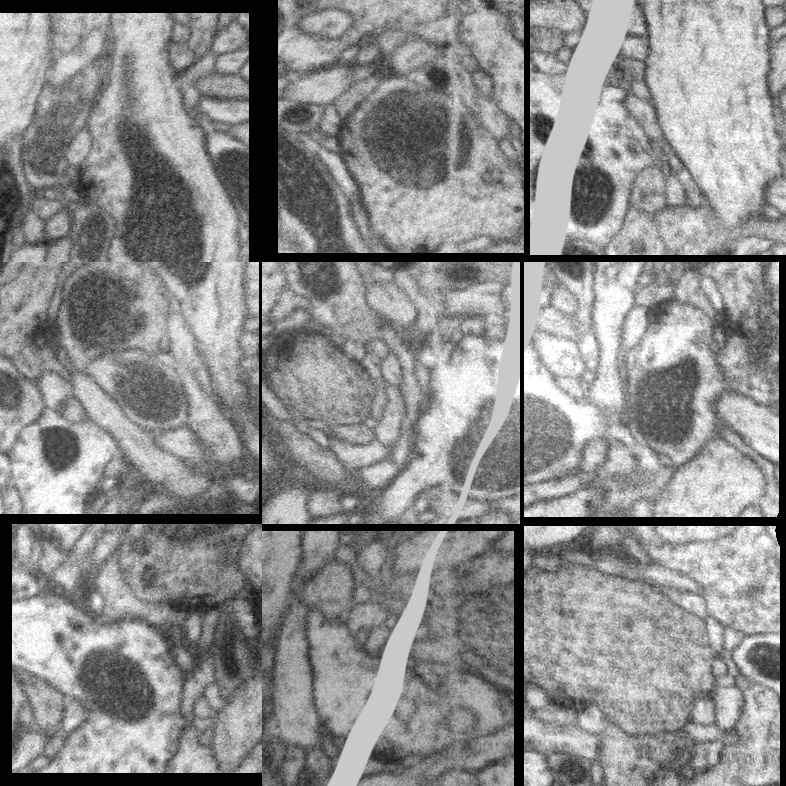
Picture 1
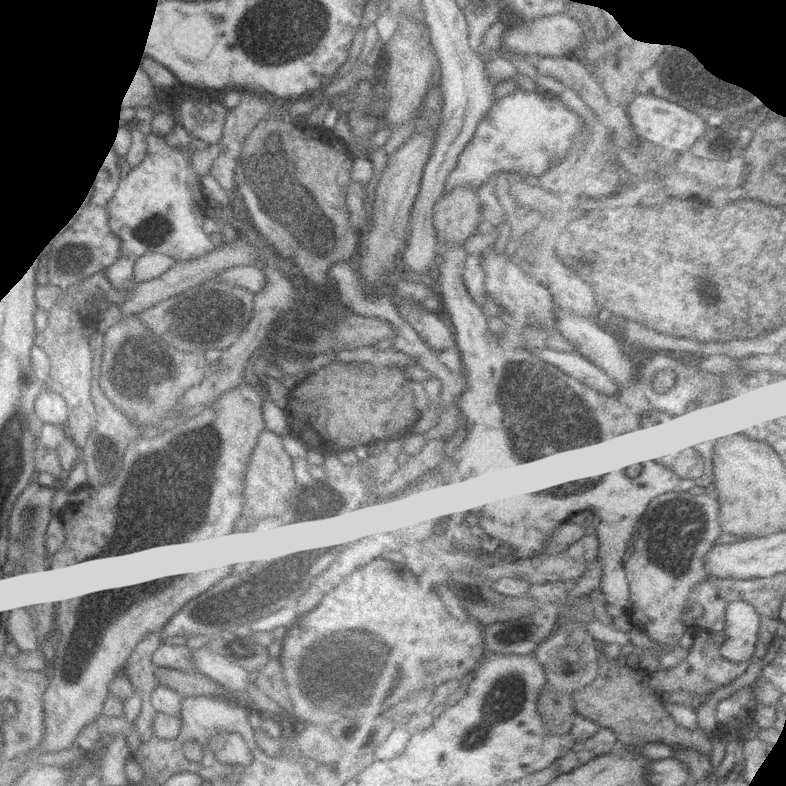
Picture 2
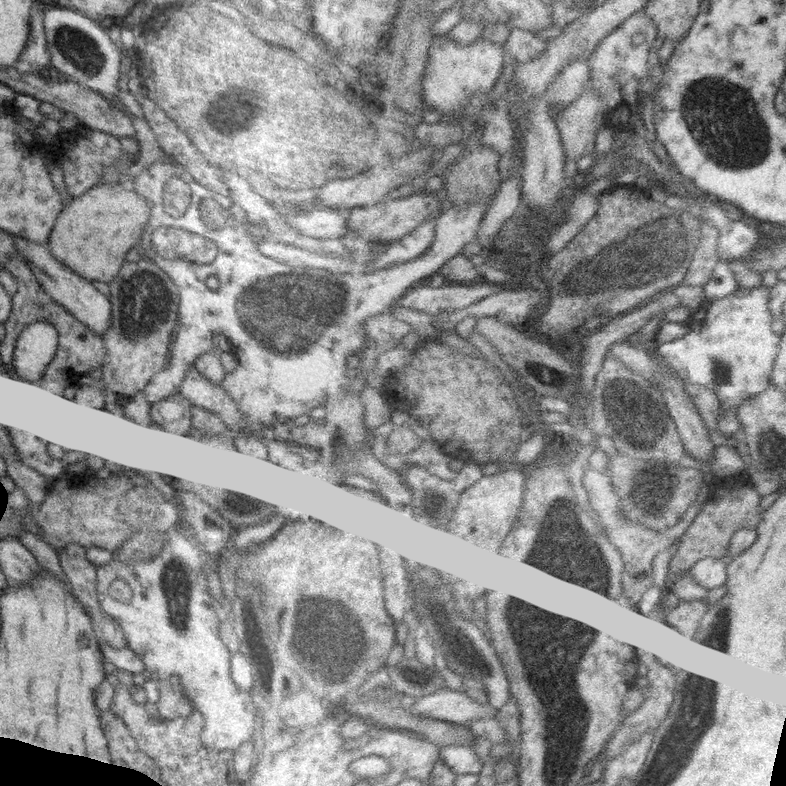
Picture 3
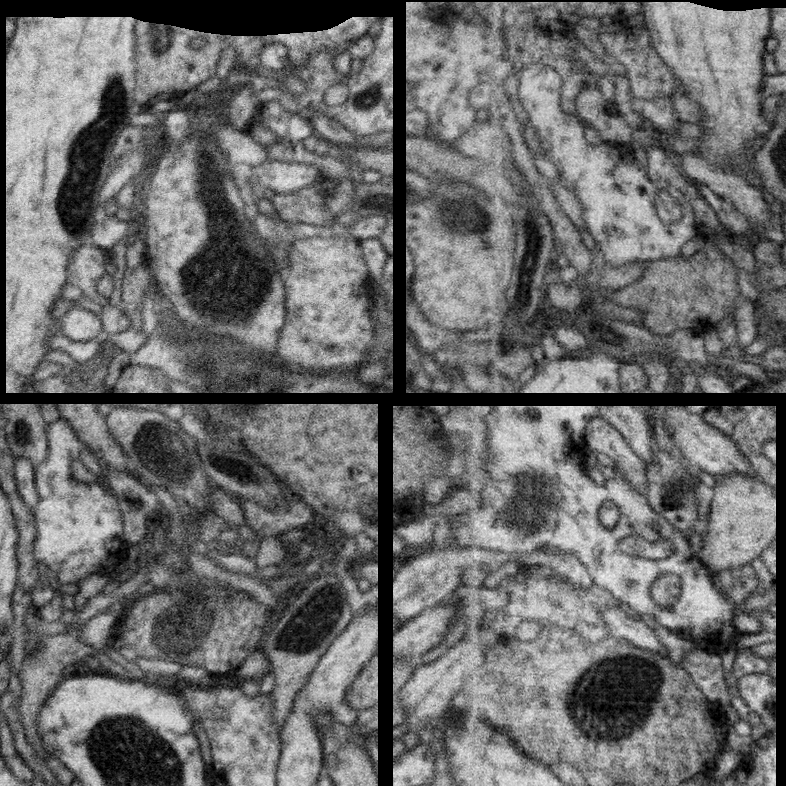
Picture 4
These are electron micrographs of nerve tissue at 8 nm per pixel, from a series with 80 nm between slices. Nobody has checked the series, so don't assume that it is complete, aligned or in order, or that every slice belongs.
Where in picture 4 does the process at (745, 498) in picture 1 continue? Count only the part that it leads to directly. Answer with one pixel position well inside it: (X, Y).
(746, 515)

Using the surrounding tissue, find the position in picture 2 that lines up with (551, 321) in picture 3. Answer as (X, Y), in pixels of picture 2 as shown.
(320, 288)

